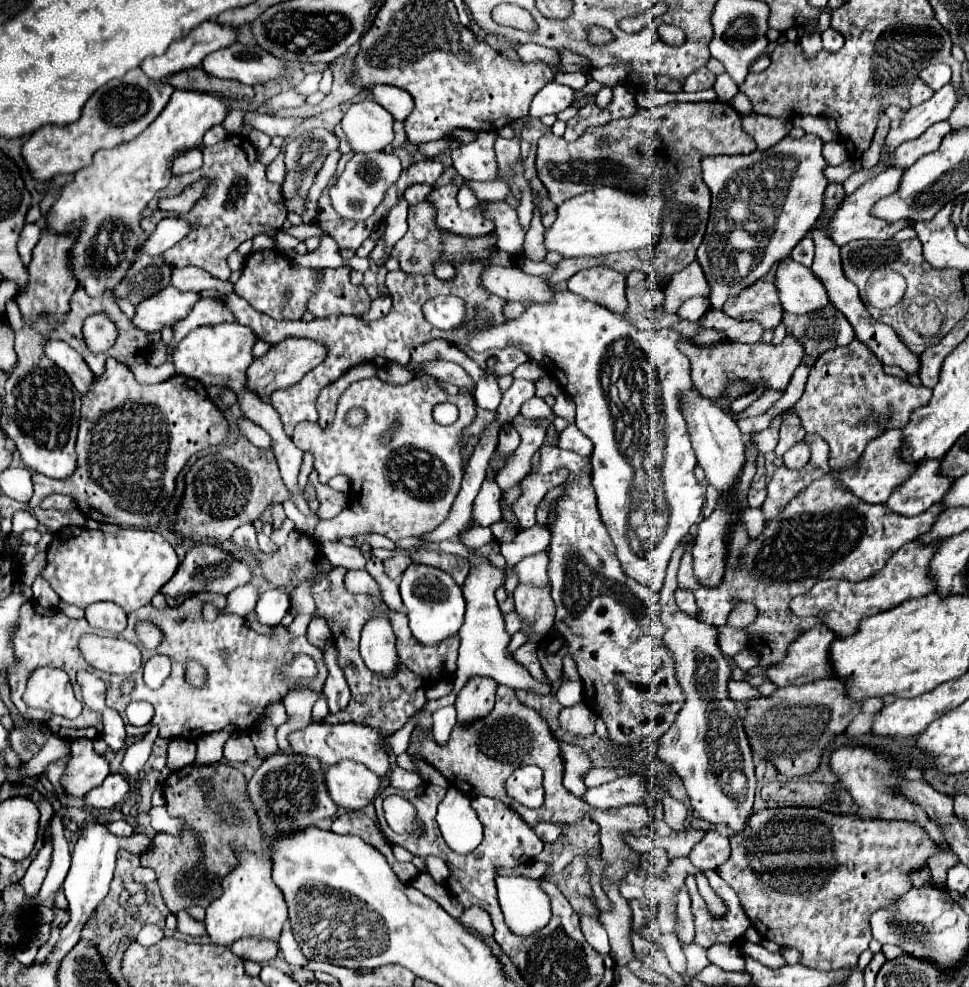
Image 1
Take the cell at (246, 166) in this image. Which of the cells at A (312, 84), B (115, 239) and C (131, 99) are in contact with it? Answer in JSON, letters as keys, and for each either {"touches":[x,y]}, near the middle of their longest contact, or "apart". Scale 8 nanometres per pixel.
{"A":"apart","B":{"touches":[148,204]},"C":"apart"}

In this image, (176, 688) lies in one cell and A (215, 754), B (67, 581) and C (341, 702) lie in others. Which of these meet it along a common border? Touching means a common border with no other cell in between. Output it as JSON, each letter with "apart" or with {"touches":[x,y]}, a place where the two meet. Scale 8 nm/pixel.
{"A":{"touches":[216,731]},"B":{"touches":[139,607]},"C":{"touches":[323,657]}}

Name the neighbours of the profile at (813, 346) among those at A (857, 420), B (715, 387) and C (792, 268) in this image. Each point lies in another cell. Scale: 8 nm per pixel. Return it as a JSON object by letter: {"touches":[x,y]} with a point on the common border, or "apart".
{"A":{"touches":[832,348]},"B":{"touches":[801,344]},"C":{"touches":[806,313]}}

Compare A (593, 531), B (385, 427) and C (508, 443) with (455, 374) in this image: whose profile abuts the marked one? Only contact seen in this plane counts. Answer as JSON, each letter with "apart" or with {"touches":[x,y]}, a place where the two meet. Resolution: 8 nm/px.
{"A":"apart","B":{"touches":[429,375]},"C":"apart"}

